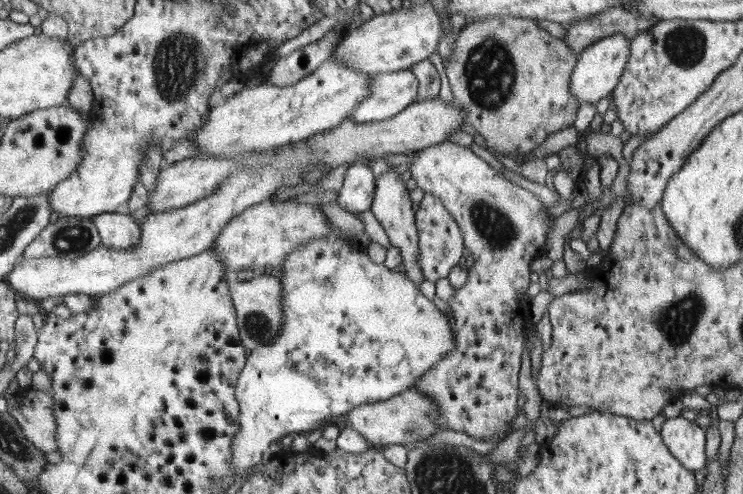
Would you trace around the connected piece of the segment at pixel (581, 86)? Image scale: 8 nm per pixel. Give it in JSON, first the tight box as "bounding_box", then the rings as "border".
{"bounding_box":[570,34,630,104],"border":[[[624,34],[606,36],[606,38],[591,44],[579,53],[575,70],[572,71],[570,92],[576,96],[580,104],[598,104],[615,90],[620,82],[620,75],[624,74],[624,67],[628,66],[630,57],[630,38]]]}

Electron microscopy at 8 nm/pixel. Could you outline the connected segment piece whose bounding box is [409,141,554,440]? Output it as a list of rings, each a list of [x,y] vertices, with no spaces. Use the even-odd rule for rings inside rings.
[[[446,141],[422,151],[414,151],[409,157],[414,159],[409,169],[417,186],[424,193],[430,192],[440,197],[463,231],[463,240],[474,259],[467,282],[456,289],[448,300],[450,311],[446,316],[456,333],[454,349],[448,351],[424,375],[420,375],[420,379],[414,381],[413,388],[422,390],[434,402],[440,412],[437,422],[441,430],[464,432],[476,440],[502,438],[504,434],[512,432],[513,426],[510,423],[516,418],[518,406],[520,356],[526,342],[524,332],[528,330],[531,321],[526,294],[531,282],[530,262],[540,254],[540,246],[544,246],[554,222],[538,196],[500,176],[490,164],[472,154],[464,144]]]

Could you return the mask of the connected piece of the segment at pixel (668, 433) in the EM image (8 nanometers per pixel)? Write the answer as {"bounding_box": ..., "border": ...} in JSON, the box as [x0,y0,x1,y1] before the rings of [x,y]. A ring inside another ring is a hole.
{"bounding_box":[660,415,706,472],"border":[[[681,415],[666,419],[660,431],[668,446],[684,468],[696,472],[706,466],[706,431]]]}

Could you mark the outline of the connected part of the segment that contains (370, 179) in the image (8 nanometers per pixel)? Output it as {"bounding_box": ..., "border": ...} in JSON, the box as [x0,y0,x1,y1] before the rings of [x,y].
{"bounding_box":[338,162,376,213],"border":[[[356,162],[345,172],[344,184],[338,190],[340,209],[347,213],[362,213],[371,210],[375,198],[376,180],[369,166]]]}

